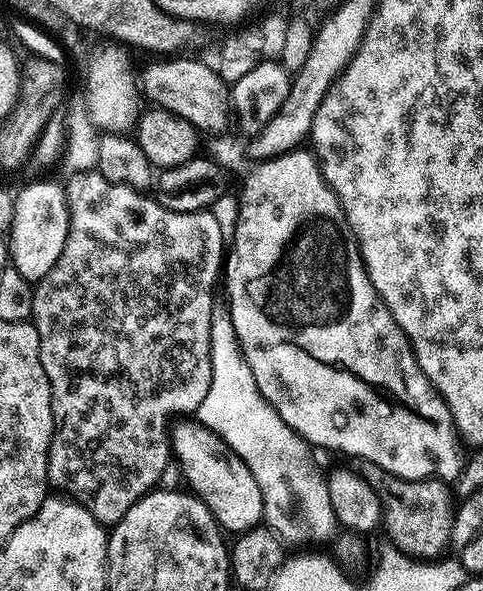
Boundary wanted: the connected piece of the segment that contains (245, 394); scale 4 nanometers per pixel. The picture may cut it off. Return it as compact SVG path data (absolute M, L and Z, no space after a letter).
M225 309L214 310L211 321L211 377L213 380L207 389L207 397L203 397L199 409L195 412L196 418L218 435L230 452L245 462L247 469L251 469L263 493L264 522L270 523L277 511L297 511L297 515L329 515L329 511L321 511L321 507L331 507L331 503L325 503L329 488L326 480L323 477L321 480L309 460L310 444L296 431L292 431L283 421L283 417L279 417L277 410L263 397L263 393L259 393L259 385L255 385L255 377L241 353L241 342L235 337L235 325Z

